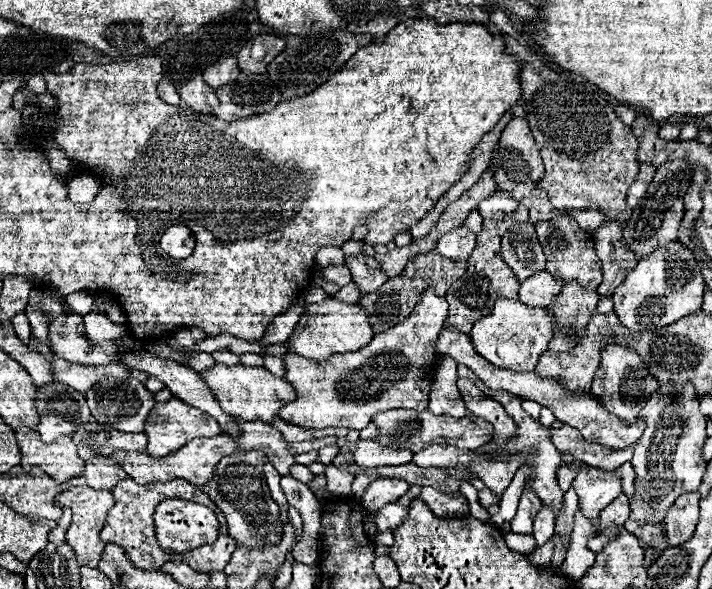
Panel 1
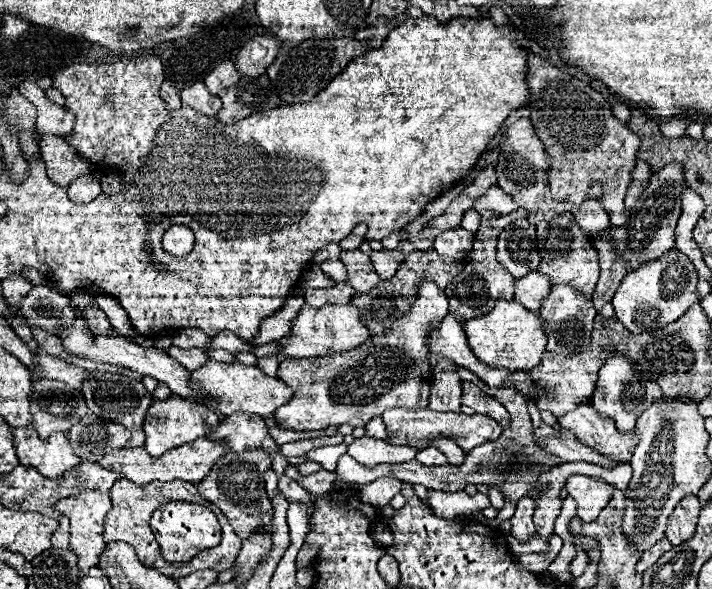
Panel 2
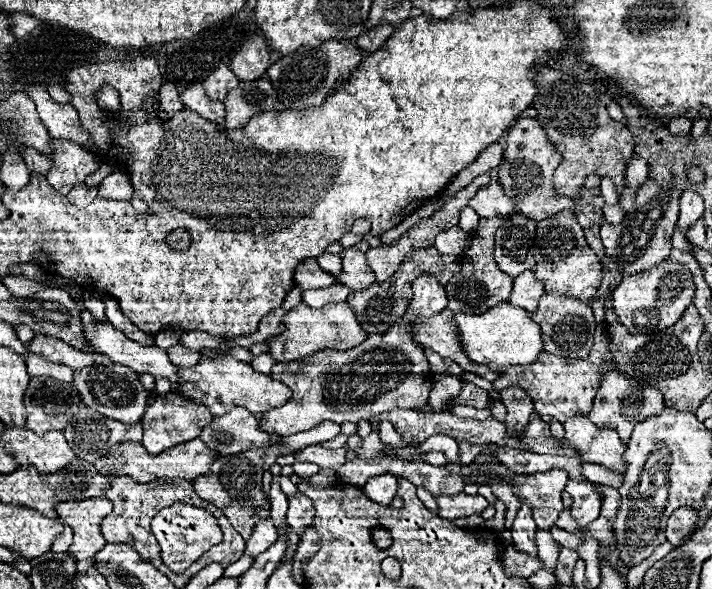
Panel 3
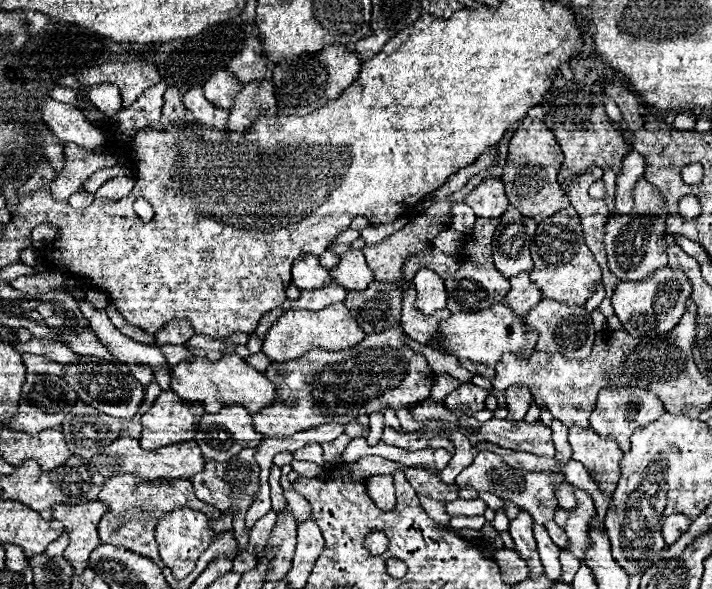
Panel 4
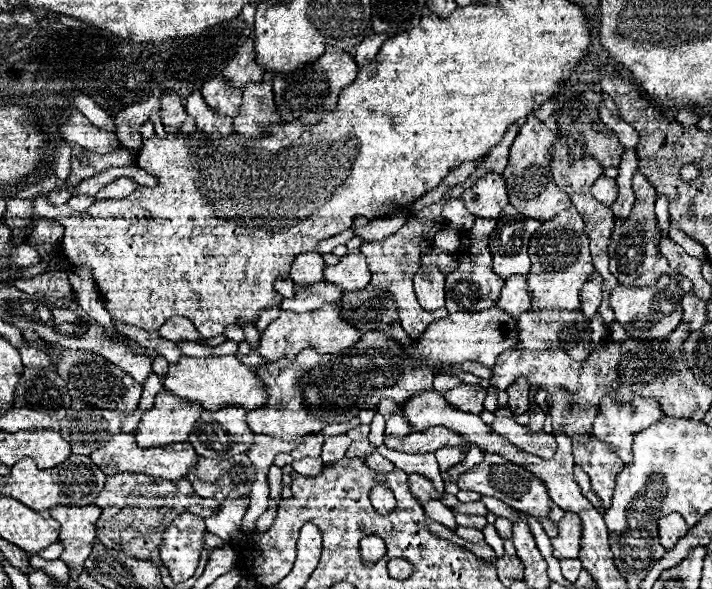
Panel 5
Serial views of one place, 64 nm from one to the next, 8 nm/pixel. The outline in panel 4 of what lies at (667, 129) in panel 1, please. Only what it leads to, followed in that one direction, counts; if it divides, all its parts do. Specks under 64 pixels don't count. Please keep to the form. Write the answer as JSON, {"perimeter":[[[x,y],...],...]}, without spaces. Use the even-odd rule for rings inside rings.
{"perimeter":[[[678,114],[676,120],[672,122],[676,130],[692,130],[694,124],[696,124],[696,116],[690,116],[690,114]]]}

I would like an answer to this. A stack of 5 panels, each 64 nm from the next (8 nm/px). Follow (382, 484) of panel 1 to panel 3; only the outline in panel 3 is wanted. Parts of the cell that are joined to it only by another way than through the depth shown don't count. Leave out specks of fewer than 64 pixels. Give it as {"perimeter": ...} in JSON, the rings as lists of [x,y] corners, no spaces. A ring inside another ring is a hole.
{"perimeter":[[[384,474],[368,480],[368,484],[364,484],[364,494],[382,506],[390,506],[396,496],[396,488],[398,488],[396,476]]]}

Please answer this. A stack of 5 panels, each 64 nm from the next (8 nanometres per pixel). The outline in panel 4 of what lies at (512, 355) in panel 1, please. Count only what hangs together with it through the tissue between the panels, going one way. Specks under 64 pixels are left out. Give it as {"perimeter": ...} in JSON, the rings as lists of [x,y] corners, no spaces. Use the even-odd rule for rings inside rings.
{"perimeter":[[[496,304],[496,306],[490,306],[488,310],[480,310],[474,314],[468,314],[468,312],[452,314],[450,318],[442,320],[442,324],[436,330],[436,336],[438,336],[438,348],[442,354],[456,356],[458,360],[472,360],[490,368],[494,368],[496,362],[506,352],[532,354],[538,340],[536,334],[524,328],[522,318],[514,314],[510,308],[506,308],[504,304]]]}

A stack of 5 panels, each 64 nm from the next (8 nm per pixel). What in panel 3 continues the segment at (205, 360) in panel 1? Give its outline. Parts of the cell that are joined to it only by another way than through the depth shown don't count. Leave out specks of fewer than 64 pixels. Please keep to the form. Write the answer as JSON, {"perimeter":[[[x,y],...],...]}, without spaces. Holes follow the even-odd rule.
{"perimeter":[[[176,344],[176,346],[168,348],[166,352],[168,352],[170,362],[172,362],[172,364],[176,364],[176,366],[194,366],[194,364],[200,360],[200,352],[188,350],[188,348],[180,346],[180,344]]]}

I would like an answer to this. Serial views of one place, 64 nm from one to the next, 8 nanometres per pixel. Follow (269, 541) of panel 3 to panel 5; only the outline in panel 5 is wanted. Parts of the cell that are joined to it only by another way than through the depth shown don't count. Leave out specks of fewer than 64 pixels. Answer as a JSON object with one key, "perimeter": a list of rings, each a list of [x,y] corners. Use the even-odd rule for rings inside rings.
{"perimeter":[[[270,498],[270,506],[268,506],[268,510],[256,520],[256,532],[266,532],[266,530],[272,526],[272,522],[274,522],[274,518],[276,518],[276,508],[278,508],[276,500]]]}

